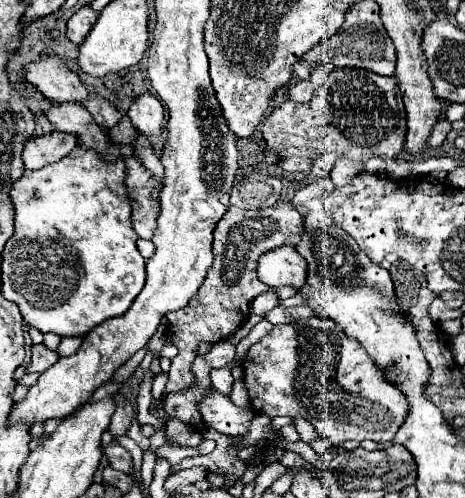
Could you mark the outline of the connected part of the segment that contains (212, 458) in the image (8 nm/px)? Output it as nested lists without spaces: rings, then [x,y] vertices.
[[[206,428],[204,430],[204,438],[216,440],[216,448],[210,454],[206,454],[206,456],[196,456],[196,458],[182,460],[176,466],[176,470],[180,470],[180,468],[192,468],[192,466],[202,466],[208,472],[222,474],[226,482],[236,482],[238,478],[242,478],[242,474],[246,470],[246,464],[236,454],[228,452],[228,446],[234,443],[241,443],[242,437],[222,436],[220,432],[214,432],[212,428]]]

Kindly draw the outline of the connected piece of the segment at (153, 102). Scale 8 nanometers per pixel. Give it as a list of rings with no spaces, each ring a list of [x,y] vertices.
[[[150,92],[138,94],[128,108],[128,118],[138,130],[138,134],[146,136],[152,144],[160,142],[166,120],[164,120],[164,106],[154,94]]]

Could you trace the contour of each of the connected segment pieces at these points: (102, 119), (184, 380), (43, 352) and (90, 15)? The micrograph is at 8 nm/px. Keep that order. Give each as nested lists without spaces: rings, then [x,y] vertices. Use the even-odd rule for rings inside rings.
[[[92,94],[92,96],[94,96],[94,98],[92,98],[90,102],[84,102],[86,108],[90,110],[92,118],[94,118],[100,126],[104,126],[106,130],[114,128],[114,126],[120,122],[122,114],[120,114],[108,100],[104,100],[102,96],[98,96],[98,94]]]
[[[276,202],[274,206],[264,210],[240,210],[234,206],[228,208],[214,230],[214,264],[208,270],[206,282],[200,286],[198,294],[188,302],[188,306],[166,314],[170,322],[168,338],[180,350],[178,356],[172,360],[166,392],[178,392],[192,384],[194,378],[190,372],[190,364],[196,358],[198,344],[220,342],[232,336],[240,328],[240,324],[248,320],[250,302],[268,290],[268,286],[262,284],[256,276],[260,254],[266,254],[268,250],[280,246],[296,246],[302,232],[302,216],[288,202]]]
[[[42,344],[40,346],[34,346],[32,348],[32,360],[30,364],[26,366],[26,372],[36,372],[36,374],[42,374],[44,370],[48,370],[54,362],[58,360],[58,354],[52,352],[52,350],[46,350]]]
[[[84,6],[80,8],[70,20],[68,20],[68,28],[66,28],[66,36],[70,42],[74,42],[76,46],[80,46],[84,42],[84,38],[88,36],[88,32],[92,30],[94,22],[96,22],[96,12],[92,12],[92,8]]]

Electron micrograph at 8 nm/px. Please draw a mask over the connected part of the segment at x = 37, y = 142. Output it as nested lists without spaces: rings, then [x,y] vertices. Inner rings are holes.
[[[58,130],[40,138],[32,138],[26,142],[26,148],[22,152],[24,166],[26,170],[38,170],[46,164],[58,162],[72,152],[74,144],[76,144],[76,136]]]

